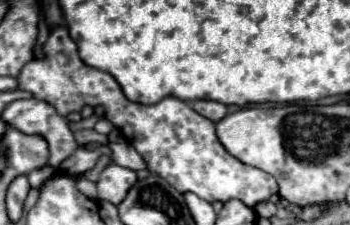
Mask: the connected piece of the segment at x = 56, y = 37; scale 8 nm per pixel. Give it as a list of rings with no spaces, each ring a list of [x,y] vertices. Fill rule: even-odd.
[[[55,26],[51,30],[45,42],[45,58],[33,58],[23,66],[17,76],[17,90],[31,92],[37,100],[49,102],[61,116],[79,112],[83,106],[103,106],[107,110],[107,120],[113,122],[127,142],[143,156],[147,170],[169,180],[179,192],[195,192],[207,202],[239,198],[251,208],[277,194],[277,180],[231,156],[217,140],[215,124],[197,114],[189,102],[175,96],[167,96],[151,106],[127,100],[111,74],[91,68],[79,58],[77,44],[71,40],[67,26]],[[57,54],[69,54],[69,66],[61,66]]]

